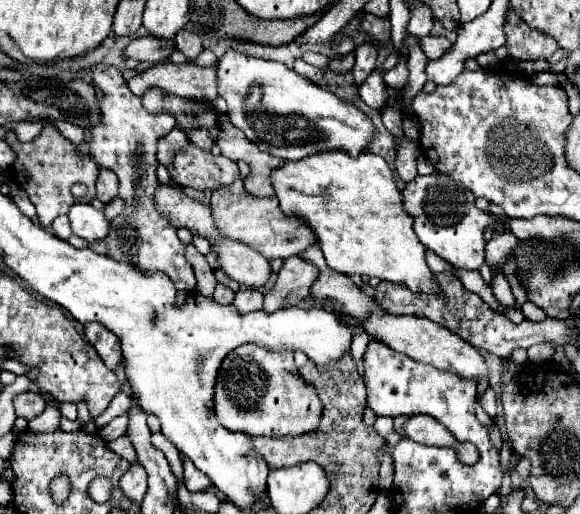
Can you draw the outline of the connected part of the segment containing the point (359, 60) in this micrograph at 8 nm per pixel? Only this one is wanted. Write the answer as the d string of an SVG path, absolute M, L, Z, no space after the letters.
M363 42L355 50L355 68L353 68L353 86L361 86L365 78L375 70L377 64L377 46L373 42Z

